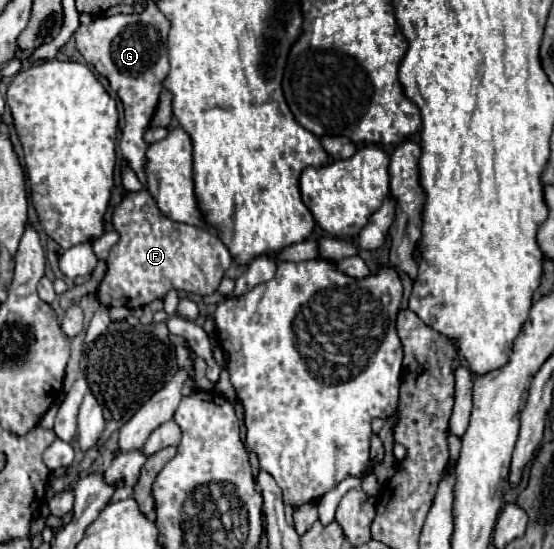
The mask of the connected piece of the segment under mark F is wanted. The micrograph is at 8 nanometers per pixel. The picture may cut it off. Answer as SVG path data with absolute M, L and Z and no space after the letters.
M148 190L130 192L122 200L122 204L114 210L112 222L114 222L116 232L120 234L120 242L110 250L110 256L106 260L108 272L104 276L104 282L100 282L98 286L98 300L106 306L138 308L138 306L150 304L156 298L164 298L164 294L172 288L206 296L218 290L224 272L232 264L232 254L216 232L208 228L198 228L192 224L170 220L168 216L160 212L160 208L156 206L156 200L150 196Z

